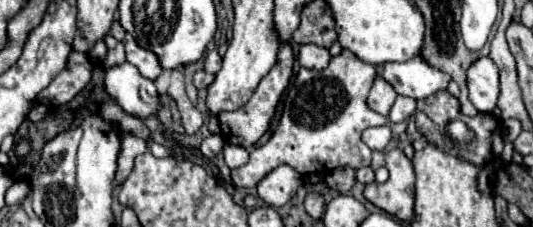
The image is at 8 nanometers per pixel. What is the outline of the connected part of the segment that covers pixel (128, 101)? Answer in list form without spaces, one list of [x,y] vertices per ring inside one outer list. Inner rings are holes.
[[[130,62],[108,68],[104,82],[106,82],[106,92],[128,114],[146,118],[158,112],[160,100],[154,82],[144,78],[138,72],[138,68],[132,66]]]

